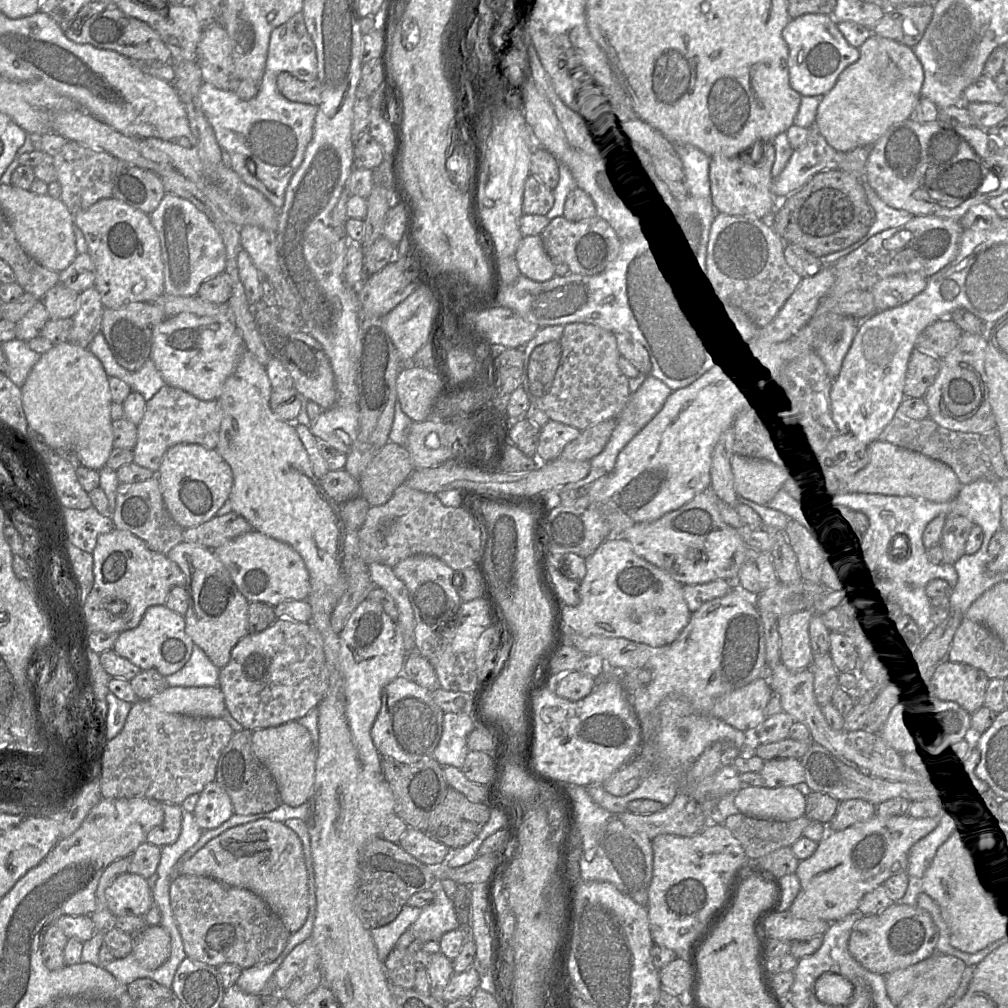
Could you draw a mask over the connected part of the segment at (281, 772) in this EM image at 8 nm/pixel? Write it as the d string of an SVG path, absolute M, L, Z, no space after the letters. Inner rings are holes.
M298 721L253 731L252 750L273 775L284 804L297 807L310 801L315 782L316 746Z

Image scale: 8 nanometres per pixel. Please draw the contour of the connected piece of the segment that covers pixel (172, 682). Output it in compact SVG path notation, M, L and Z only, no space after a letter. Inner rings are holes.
M194 646L188 662L176 673L166 677L170 687L217 687L220 669L205 652Z

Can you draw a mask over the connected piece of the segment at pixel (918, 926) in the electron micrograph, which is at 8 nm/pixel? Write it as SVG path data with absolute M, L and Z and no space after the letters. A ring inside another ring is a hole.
M894 902L882 912L865 915L854 924L848 941L848 950L866 969L887 975L937 953L937 940L938 928L927 911L916 905Z

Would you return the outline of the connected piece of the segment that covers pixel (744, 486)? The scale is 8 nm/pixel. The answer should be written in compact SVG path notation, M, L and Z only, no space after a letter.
M735 453L731 469L738 496L763 506L783 491L788 476L770 463Z

